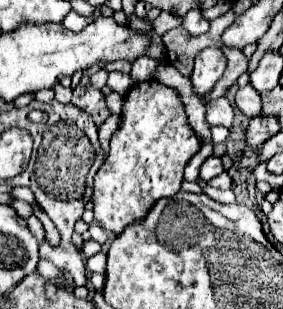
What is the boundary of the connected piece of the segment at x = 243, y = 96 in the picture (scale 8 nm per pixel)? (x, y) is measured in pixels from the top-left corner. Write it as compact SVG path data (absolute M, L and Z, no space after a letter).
M248 84L244 88L238 88L236 92L236 106L242 114L246 114L248 118L260 116L260 94Z

